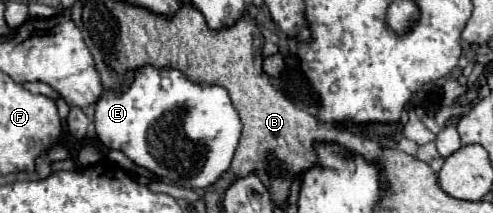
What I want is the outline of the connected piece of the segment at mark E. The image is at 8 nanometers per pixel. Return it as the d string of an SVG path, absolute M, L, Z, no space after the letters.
M143 67L135 73L131 85L119 93L105 93L95 105L95 129L99 141L109 147L123 151L139 167L167 177L171 183L181 187L211 187L221 173L231 165L233 153L241 137L241 121L231 105L229 93L219 85L199 85L189 81L177 69Z

